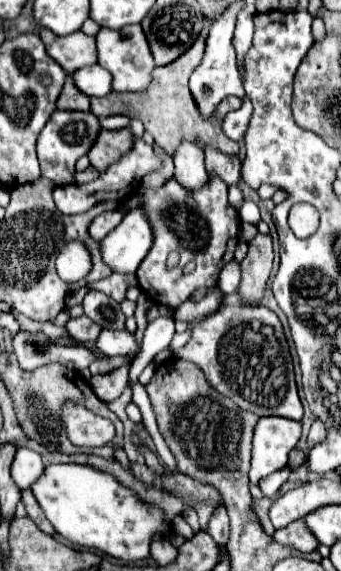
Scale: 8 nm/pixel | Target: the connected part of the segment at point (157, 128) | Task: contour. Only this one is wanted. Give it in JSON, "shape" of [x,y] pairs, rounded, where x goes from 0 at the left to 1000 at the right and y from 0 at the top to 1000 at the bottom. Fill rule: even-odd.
{"shape":[[[604,37],[604,47],[592,51],[581,72],[516,107],[504,107],[487,117],[457,117],[446,128],[446,145],[428,159],[416,163],[340,163],[323,159],[311,170],[270,170],[258,173],[246,163],[235,163],[217,145],[211,135],[194,138],[188,156],[170,170],[170,191],[182,194],[270,194],[282,205],[317,205],[317,201],[370,201],[370,205],[399,205],[411,212],[422,212],[428,229],[440,229],[452,236],[452,247],[487,264],[487,268],[510,268],[528,243],[551,243],[551,247],[575,247],[575,240],[622,257],[639,257],[657,268],[698,268],[698,250],[669,243],[651,229],[651,215],[645,208],[628,201],[610,212],[598,212],[581,198],[575,198],[575,184],[563,180],[563,166],[551,156],[551,135],[557,128],[581,117],[581,110],[592,107],[592,93],[598,93],[598,68],[604,58],[616,51],[616,37]],[[270,180],[270,191],[264,191]]]}

